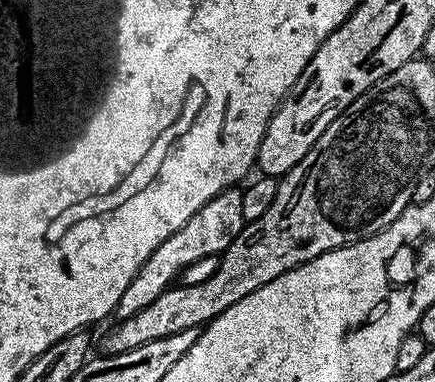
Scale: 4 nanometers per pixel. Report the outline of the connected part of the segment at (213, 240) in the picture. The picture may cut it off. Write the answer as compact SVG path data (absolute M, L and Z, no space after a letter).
M238 188L220 191L212 196L212 200L208 200L208 204L204 204L204 208L200 208L200 212L196 212L196 216L188 220L188 224L184 224L184 228L172 232L172 236L168 236L168 240L164 240L164 244L160 244L160 248L156 248L156 252L152 252L152 256L148 256L144 264L140 264L132 284L128 284L128 289L120 296L113 317L121 320L136 316L140 308L148 308L148 304L152 304L156 296L175 285L181 279L184 268L196 264L196 260L204 260L204 256L222 255L228 244L232 244L232 240L240 236L247 223L243 215L242 193Z

